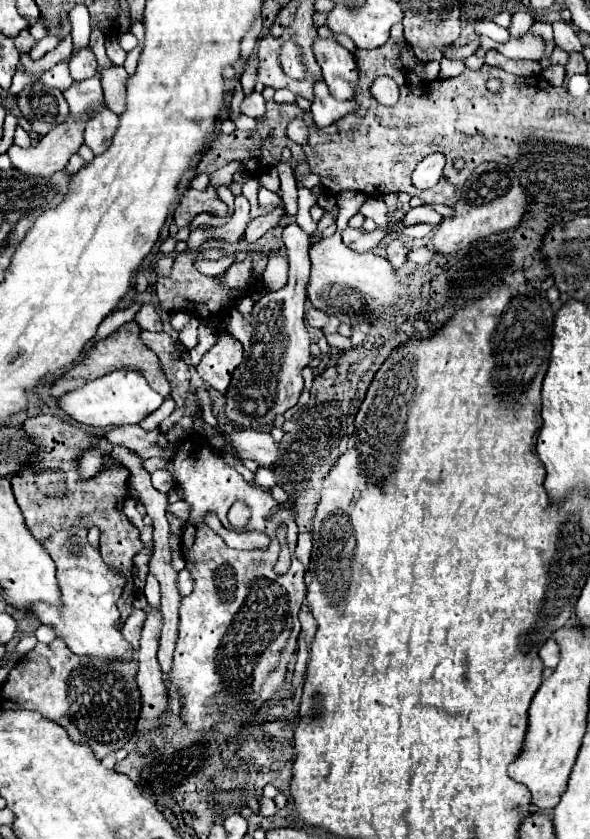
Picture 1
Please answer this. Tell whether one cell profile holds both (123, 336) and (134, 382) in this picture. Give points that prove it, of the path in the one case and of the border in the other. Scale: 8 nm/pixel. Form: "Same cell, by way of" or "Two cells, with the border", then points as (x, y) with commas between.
Two cells, with the border (93, 379), (120, 369), (137, 371), (147, 379), (152, 389), (160, 392), (160, 395), (165, 400)

